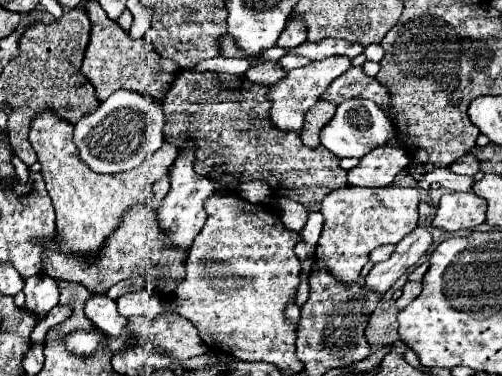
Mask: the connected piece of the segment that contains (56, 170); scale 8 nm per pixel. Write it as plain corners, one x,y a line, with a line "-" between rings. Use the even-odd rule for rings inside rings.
41,114
33,120
29,142
37,152
41,162
41,174
47,184
47,192
53,200
57,212
57,246
63,254
81,254
85,258
95,258
105,240
117,226
121,226
121,218
127,210
137,204
151,202
153,184
167,176
169,166
177,158
177,148
173,144
163,144
159,152
147,158
139,168
131,172
121,172
117,176
99,176
93,174
79,158
77,150
71,142
73,124
61,122
53,114

